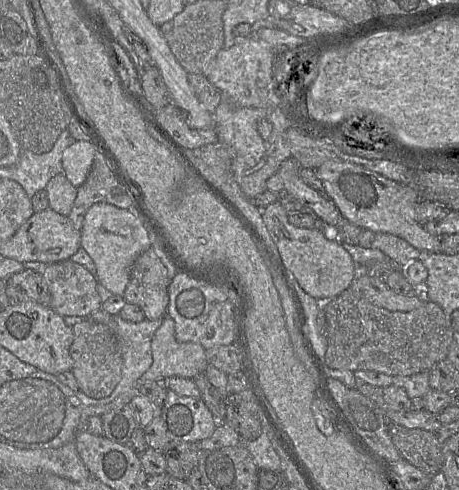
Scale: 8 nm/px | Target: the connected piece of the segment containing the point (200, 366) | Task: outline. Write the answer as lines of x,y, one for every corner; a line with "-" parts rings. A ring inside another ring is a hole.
165,316
152,342
152,364
138,379
138,387
150,381
164,381
169,377
193,379
205,373
209,366
205,349
197,343
181,343
175,337
175,323

